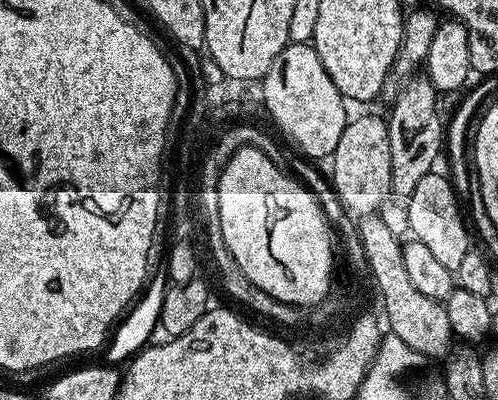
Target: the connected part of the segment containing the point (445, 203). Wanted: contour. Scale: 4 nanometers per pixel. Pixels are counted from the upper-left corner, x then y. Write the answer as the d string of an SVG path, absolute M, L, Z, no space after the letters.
M440 171L427 173L419 181L418 187L406 199L411 236L427 247L442 267L455 271L462 264L462 259L468 253L468 229L466 217L460 214L460 205L456 202L456 193L452 185L440 174Z

